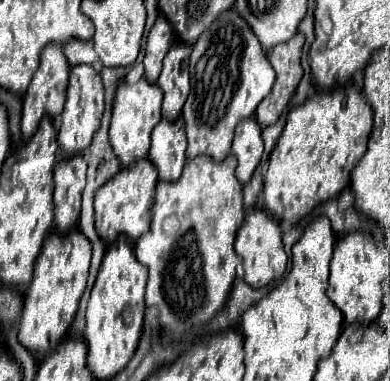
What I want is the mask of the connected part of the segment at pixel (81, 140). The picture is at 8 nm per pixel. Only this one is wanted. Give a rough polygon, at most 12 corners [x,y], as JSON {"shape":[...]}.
{"shape":[[71,67],[59,147],[83,153],[103,113],[99,73]]}

